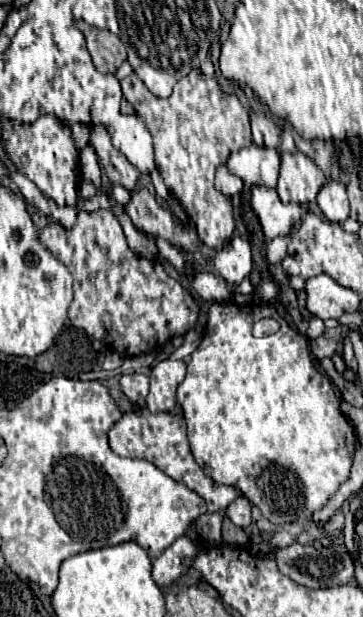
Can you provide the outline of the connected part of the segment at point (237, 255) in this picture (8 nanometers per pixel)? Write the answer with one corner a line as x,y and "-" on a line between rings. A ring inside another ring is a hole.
245,237
231,238
217,254
215,254
215,270
229,282
239,284
251,272
251,248

